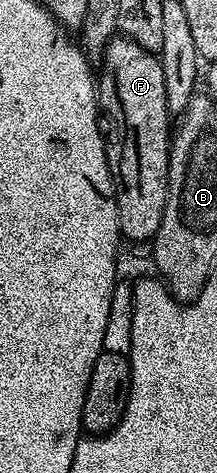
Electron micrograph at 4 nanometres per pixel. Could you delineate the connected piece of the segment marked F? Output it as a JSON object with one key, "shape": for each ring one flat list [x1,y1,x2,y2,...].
{"shape":[[115,36,106,43,106,52,100,59,106,79,101,79,100,94,112,105,118,106,114,114,114,142,112,138,113,158,110,164,114,193,118,200,118,229,121,237,131,244,146,244,153,239,160,228,160,220,164,216,166,189,168,188,168,172,170,171,170,147,172,145,172,115,168,108,168,100,164,96,164,68,162,59,153,50,145,50,125,36]]}

